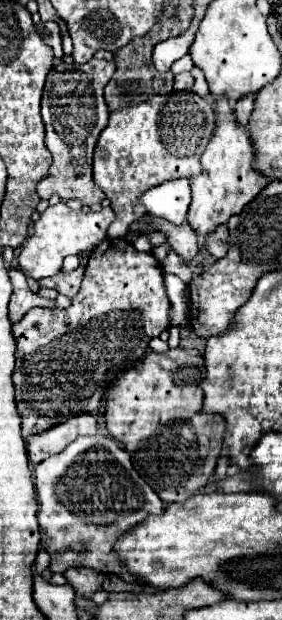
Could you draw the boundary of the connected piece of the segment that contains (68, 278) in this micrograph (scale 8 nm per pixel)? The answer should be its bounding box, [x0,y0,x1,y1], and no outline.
[38,264,84,298]

